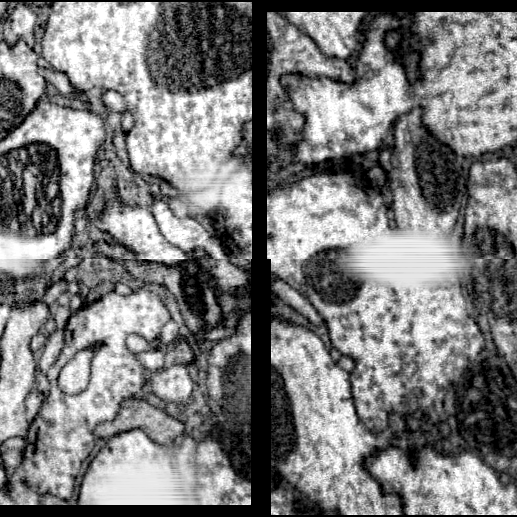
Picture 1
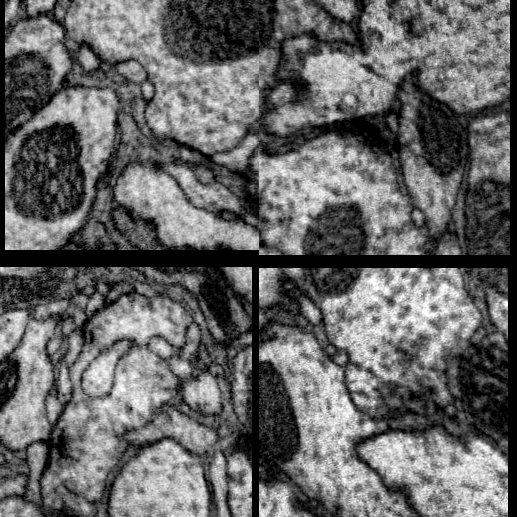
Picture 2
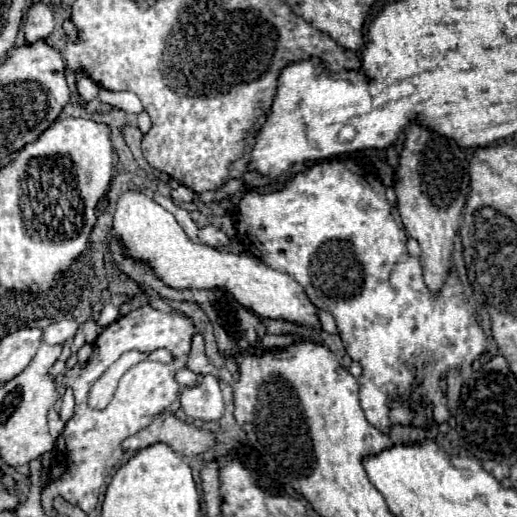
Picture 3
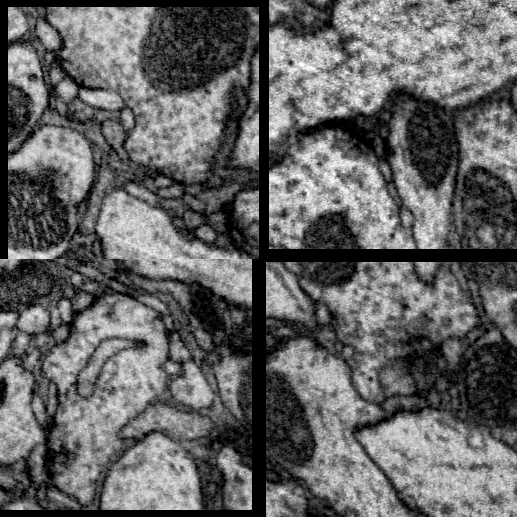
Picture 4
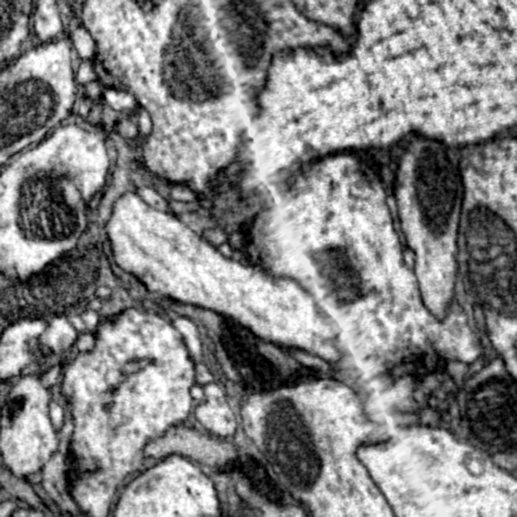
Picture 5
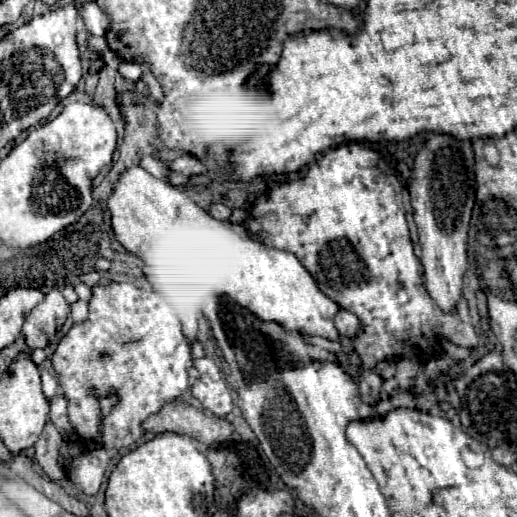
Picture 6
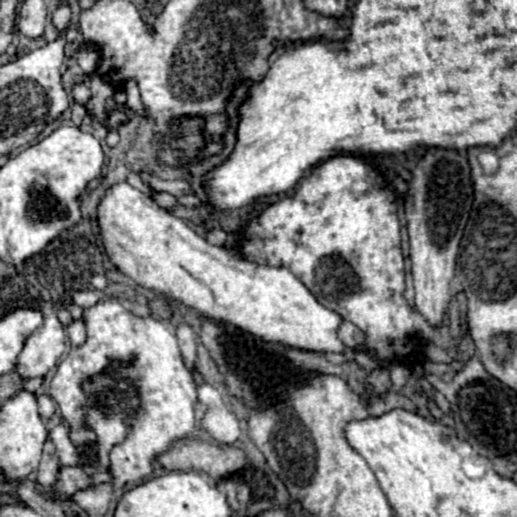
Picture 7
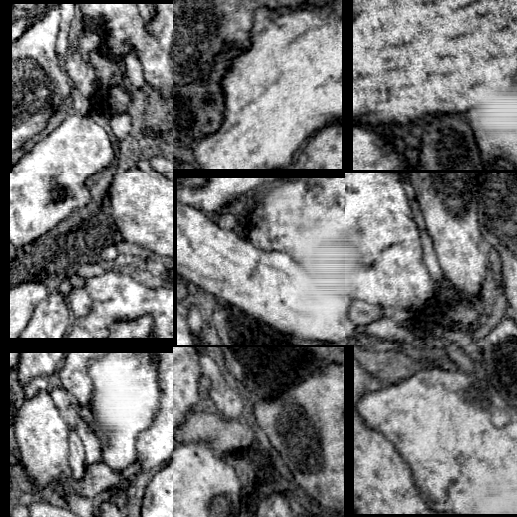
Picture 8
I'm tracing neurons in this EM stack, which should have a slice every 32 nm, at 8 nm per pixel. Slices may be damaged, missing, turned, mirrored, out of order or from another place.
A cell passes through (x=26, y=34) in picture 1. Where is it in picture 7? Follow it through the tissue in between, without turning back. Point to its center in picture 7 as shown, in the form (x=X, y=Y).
(x=33, y=14)

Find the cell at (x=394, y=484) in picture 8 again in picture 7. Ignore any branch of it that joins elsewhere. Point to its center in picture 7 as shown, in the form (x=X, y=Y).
(x=303, y=433)

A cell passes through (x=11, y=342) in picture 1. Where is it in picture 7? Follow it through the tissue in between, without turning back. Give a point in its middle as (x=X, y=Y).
(x=18, y=433)

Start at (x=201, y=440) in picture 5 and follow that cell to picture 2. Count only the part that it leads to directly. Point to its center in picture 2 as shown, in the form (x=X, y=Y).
(x=195, y=437)

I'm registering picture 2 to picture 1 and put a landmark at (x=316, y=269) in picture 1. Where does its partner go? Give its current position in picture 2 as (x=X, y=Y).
(x=318, y=243)

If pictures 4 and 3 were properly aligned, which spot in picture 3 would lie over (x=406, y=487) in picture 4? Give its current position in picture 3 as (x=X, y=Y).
(x=400, y=515)

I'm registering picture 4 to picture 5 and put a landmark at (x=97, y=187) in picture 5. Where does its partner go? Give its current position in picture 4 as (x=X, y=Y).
(x=82, y=187)

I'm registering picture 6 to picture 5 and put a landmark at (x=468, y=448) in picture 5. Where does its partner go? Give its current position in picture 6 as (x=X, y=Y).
(x=466, y=442)

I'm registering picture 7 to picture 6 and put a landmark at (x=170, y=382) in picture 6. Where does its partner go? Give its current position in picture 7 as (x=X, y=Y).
(x=175, y=416)

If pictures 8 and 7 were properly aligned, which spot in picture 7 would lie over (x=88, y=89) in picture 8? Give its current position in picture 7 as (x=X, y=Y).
(x=85, y=105)

